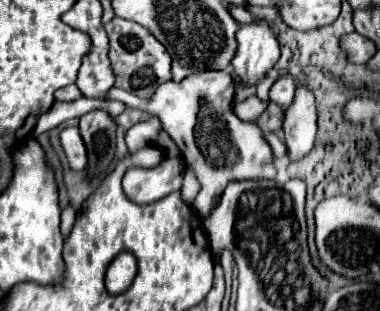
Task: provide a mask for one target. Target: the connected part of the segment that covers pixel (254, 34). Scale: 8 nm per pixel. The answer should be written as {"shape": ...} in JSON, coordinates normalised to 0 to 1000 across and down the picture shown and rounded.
{"shape":[[[674,58],[621,103],[626,161],[611,193],[616,232],[642,270],[679,270],[737,180],[732,129],[700,64]]]}

